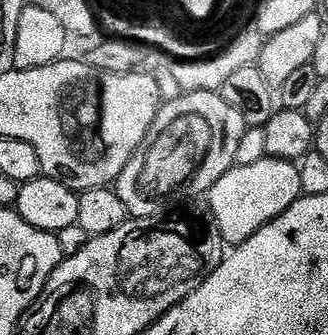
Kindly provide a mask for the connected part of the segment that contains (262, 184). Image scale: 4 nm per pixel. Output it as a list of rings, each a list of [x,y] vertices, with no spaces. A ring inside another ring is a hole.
[[[266,157],[259,164],[234,166],[209,190],[207,195],[208,213],[213,215],[213,223],[219,228],[223,240],[230,247],[236,248],[246,242],[259,228],[275,220],[291,204],[302,197],[297,166],[284,162],[281,158]]]

